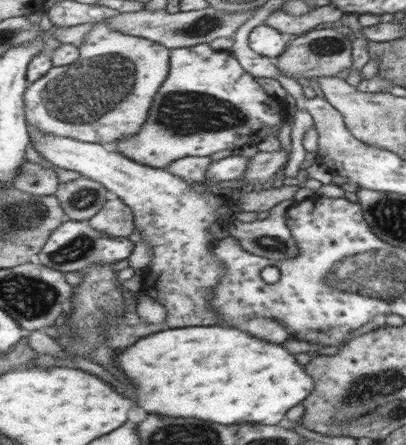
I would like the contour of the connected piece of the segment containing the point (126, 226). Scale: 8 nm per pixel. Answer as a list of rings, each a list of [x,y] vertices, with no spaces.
[[[119,198],[106,200],[87,221],[93,229],[112,237],[127,237],[134,228],[133,211]]]

